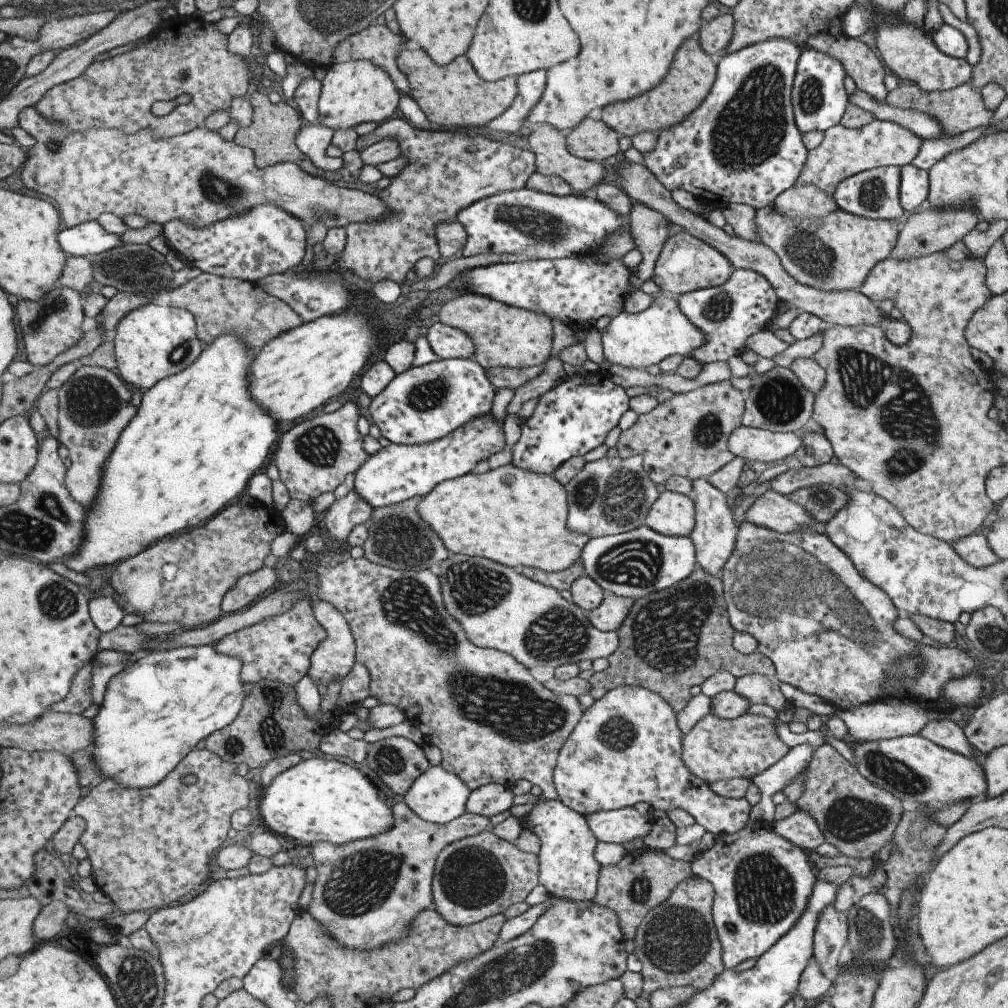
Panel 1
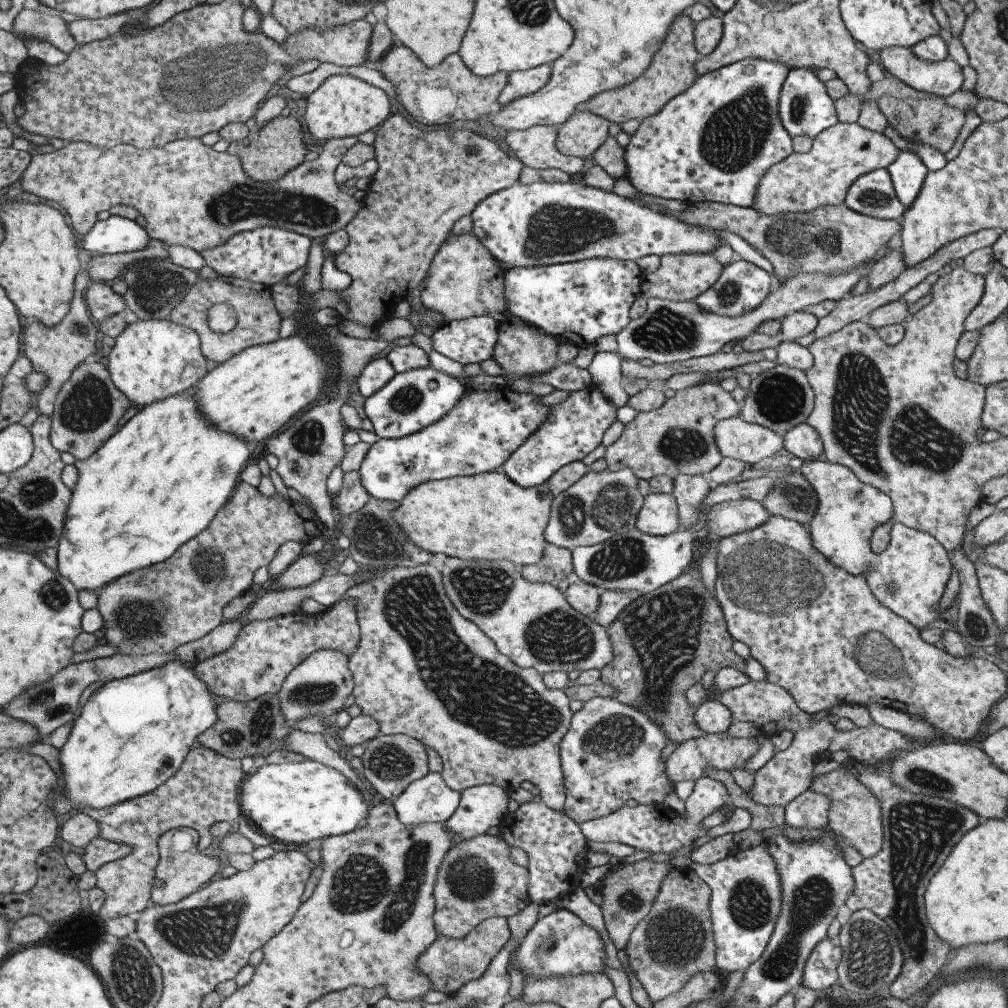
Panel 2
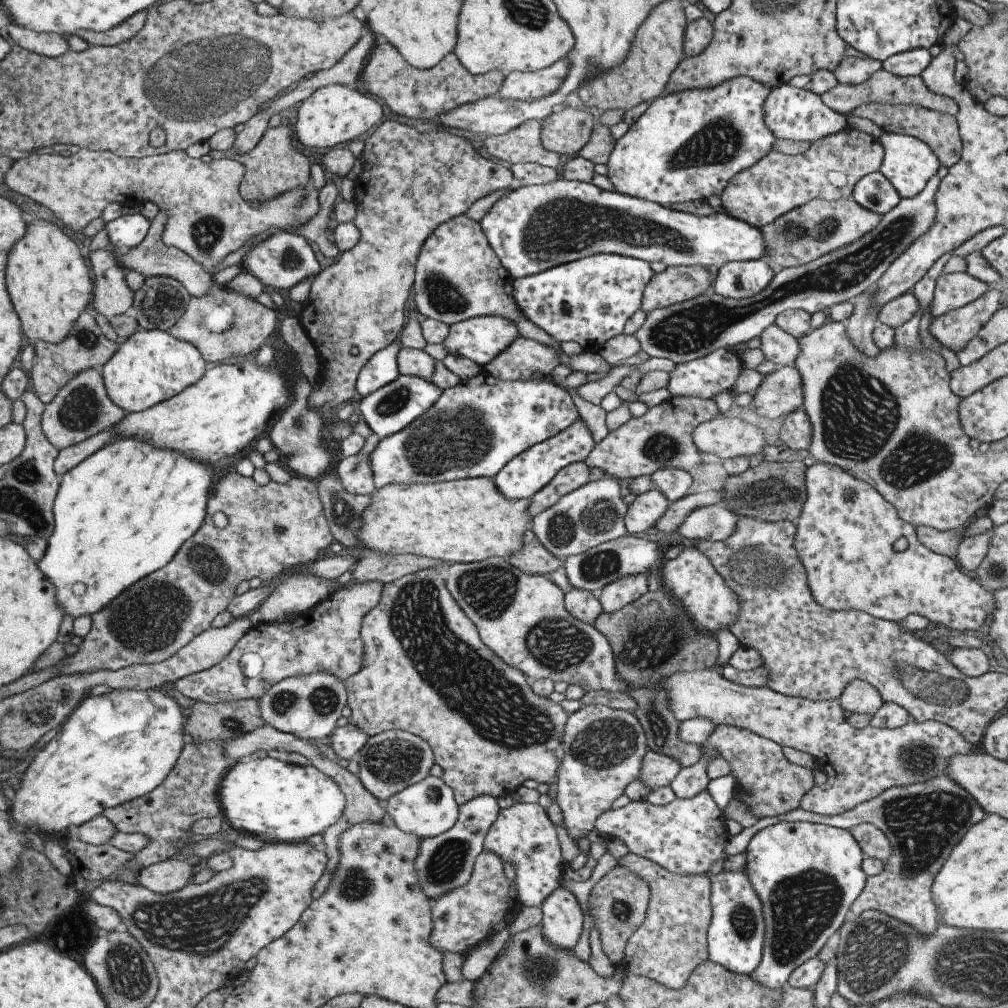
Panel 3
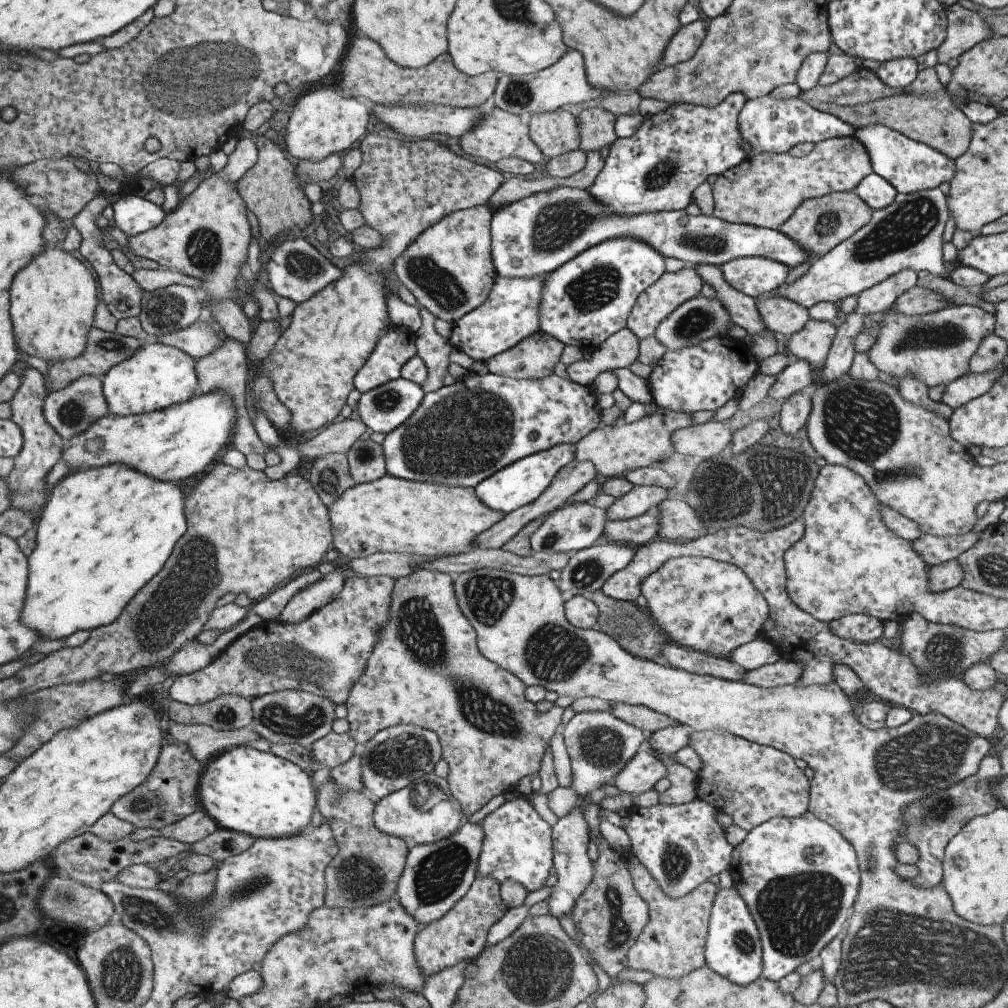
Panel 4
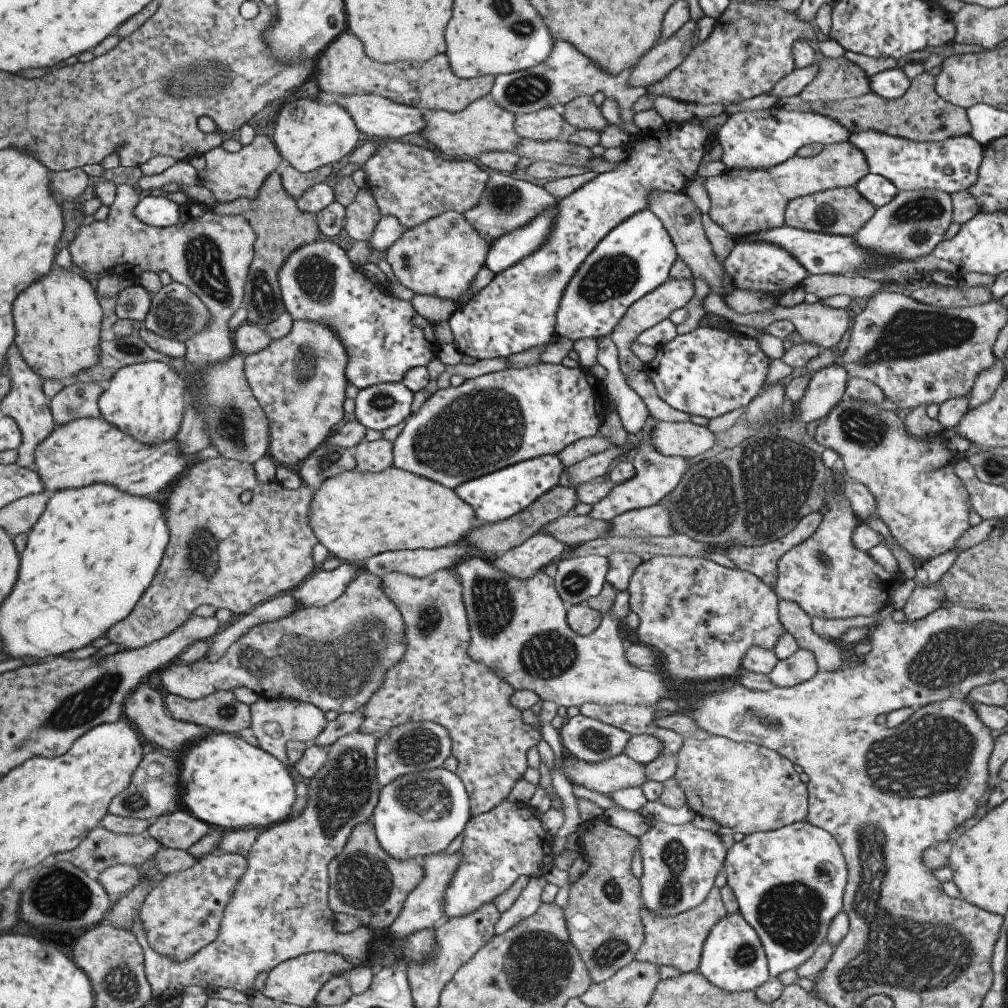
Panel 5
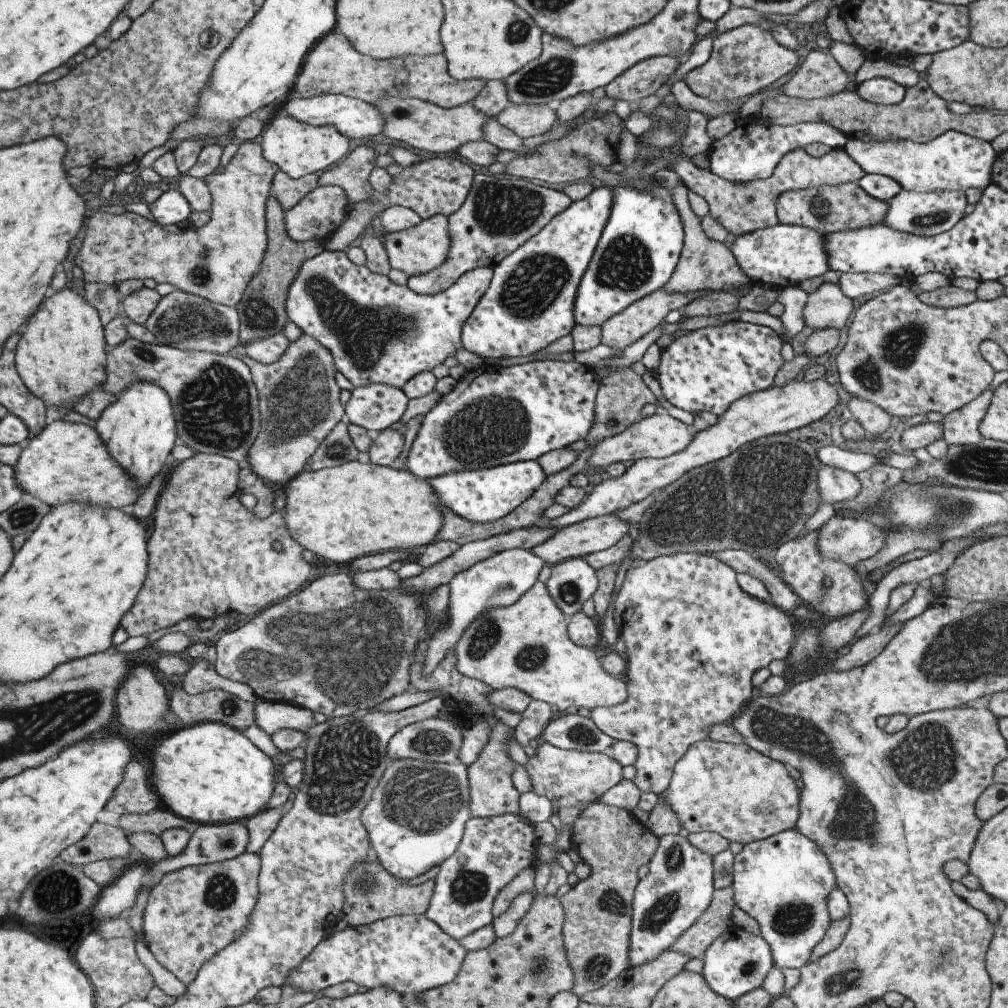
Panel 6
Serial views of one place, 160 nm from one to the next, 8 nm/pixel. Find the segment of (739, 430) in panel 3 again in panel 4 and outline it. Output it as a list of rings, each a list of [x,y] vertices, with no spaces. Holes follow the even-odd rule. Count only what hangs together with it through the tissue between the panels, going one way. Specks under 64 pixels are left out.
[[[733,420],[724,424],[721,421],[708,421],[687,425],[671,433],[671,446],[673,451],[684,457],[697,457],[702,460],[717,457],[732,439],[735,426]]]

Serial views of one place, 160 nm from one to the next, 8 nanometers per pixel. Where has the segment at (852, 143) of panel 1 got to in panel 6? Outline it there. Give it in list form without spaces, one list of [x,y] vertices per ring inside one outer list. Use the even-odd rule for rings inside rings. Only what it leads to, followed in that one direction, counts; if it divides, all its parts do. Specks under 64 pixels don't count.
[[[797,147],[779,159],[769,178],[732,185],[716,177],[711,171],[696,167],[691,161],[681,157],[683,156],[668,156],[670,162],[665,166],[670,168],[672,163],[672,169],[688,190],[703,198],[708,204],[709,214],[726,228],[729,239],[777,224],[775,201],[783,191],[856,182],[865,174],[844,150],[831,150],[822,157],[813,158],[804,151],[804,147]]]

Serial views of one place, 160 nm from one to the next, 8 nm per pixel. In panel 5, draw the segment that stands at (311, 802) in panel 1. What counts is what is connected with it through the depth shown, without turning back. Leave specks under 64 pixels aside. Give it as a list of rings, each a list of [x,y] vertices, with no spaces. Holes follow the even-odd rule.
[[[210,731],[182,750],[176,759],[179,762],[178,794],[181,802],[189,813],[206,822],[209,827],[219,827],[227,832],[237,829],[263,830],[290,816],[289,811],[295,798],[294,782],[289,777],[291,769],[261,747],[249,745],[238,734]]]

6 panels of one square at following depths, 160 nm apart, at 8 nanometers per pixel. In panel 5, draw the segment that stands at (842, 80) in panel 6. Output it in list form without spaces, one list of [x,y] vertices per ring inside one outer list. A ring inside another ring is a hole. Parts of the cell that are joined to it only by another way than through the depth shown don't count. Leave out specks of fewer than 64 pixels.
[[[844,55],[819,58],[817,62],[816,75],[798,94],[801,100],[808,103],[840,101],[869,91],[866,74]]]

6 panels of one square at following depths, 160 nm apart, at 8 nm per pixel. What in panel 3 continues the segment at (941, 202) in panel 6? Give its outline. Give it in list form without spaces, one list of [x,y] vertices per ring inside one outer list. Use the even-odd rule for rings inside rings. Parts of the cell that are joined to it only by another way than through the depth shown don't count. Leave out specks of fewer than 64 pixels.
[[[933,175],[921,191],[911,198],[900,198],[891,210],[880,215],[874,229],[851,244],[803,265],[776,269],[769,284],[752,297],[725,298],[710,289],[686,301],[652,310],[632,335],[639,342],[640,350],[650,357],[667,359],[676,365],[701,358],[712,350],[731,348],[758,337],[766,326],[774,322],[775,315],[784,310],[801,309],[811,315],[818,310],[825,312],[831,305],[853,301],[873,288],[885,269],[934,224],[934,196],[939,183],[940,178]]]

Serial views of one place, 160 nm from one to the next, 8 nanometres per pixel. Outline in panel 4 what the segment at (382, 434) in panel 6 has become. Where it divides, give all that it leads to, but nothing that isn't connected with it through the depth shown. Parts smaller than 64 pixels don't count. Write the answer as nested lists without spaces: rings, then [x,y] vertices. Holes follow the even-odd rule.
[[[357,439],[346,452],[348,471],[356,484],[375,480],[386,473],[381,445]]]

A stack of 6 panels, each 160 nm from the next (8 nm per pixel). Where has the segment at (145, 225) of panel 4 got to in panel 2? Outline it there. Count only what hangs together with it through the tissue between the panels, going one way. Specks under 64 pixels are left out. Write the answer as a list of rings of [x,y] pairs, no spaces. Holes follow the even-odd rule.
[[[117,215],[95,221],[90,232],[81,238],[87,256],[125,254],[145,248],[149,240],[145,229]]]

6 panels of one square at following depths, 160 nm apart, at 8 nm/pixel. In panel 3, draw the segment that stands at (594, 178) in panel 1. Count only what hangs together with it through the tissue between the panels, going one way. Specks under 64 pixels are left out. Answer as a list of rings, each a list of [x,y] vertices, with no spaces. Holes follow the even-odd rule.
[[[528,120],[500,135],[485,135],[485,152],[501,162],[535,163],[549,168],[561,168],[558,154],[546,151],[540,143],[540,124]]]

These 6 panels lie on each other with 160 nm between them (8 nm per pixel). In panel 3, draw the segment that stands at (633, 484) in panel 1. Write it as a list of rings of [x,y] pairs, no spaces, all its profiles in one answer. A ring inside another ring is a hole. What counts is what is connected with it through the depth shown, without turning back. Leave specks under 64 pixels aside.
[[[607,478],[587,482],[559,498],[551,507],[539,511],[529,524],[539,544],[556,559],[564,560],[599,543],[622,537],[626,531],[623,517],[627,506],[621,501],[621,489],[615,481]]]

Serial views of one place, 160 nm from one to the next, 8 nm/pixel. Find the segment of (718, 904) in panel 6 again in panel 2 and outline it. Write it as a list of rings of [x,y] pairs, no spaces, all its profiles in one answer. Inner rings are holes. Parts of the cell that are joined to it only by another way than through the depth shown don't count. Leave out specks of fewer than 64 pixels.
[[[688,869],[669,871],[647,914],[629,935],[625,952],[631,970],[651,1002],[677,992],[696,972],[715,968],[709,887]]]

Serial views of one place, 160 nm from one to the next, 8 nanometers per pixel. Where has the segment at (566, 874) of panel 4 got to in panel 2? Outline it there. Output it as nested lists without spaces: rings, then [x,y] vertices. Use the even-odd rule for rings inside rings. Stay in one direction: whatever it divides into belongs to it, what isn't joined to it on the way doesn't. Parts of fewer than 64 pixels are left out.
[[[597,696],[583,702],[582,707],[571,715],[570,725],[558,746],[565,797],[563,813],[580,825],[617,810],[627,800],[644,805],[662,805],[664,796],[674,790],[675,784],[665,776],[664,761],[659,759],[659,753],[666,743],[665,735],[657,725],[642,712],[613,697]],[[559,908],[537,919],[516,950],[514,961],[525,977],[577,976],[601,973],[603,944],[597,933],[567,909]]]

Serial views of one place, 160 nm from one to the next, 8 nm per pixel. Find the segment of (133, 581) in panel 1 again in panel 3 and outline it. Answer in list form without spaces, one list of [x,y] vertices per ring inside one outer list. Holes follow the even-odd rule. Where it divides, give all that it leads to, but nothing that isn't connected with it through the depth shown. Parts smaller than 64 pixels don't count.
[[[229,472],[217,479],[217,482],[207,497],[201,526],[183,541],[165,566],[140,578],[134,585],[118,594],[109,605],[90,616],[89,632],[82,638],[75,653],[60,658],[56,664],[58,671],[55,677],[74,673],[116,671],[133,663],[142,665],[161,662],[173,656],[195,635],[211,627],[215,616],[227,608],[227,603],[233,598],[233,590],[240,581],[258,578],[261,585],[267,585],[287,570],[295,570],[313,562],[317,554],[334,541],[315,481],[293,475],[286,484],[270,480],[260,486],[251,477]],[[217,512],[225,516],[223,528],[217,528],[213,524],[213,514]]]

